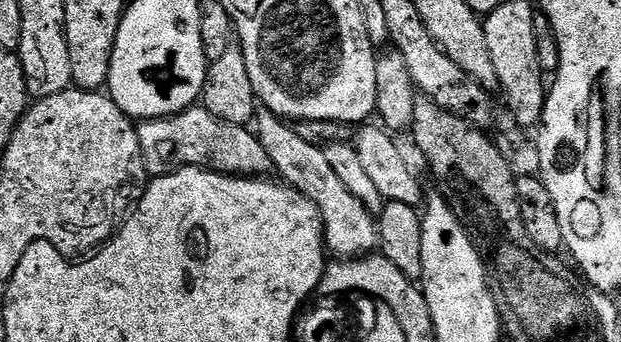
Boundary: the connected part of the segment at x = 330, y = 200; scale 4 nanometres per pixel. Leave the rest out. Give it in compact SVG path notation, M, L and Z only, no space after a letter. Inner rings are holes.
M262 117L259 118L261 121L258 127L256 126L257 137L260 138L262 147L266 147L266 155L270 155L273 170L277 174L280 172L285 177L281 178L291 188L297 189L319 211L320 222L324 225L327 252L336 259L355 259L371 254L380 244L377 218L342 184L342 179L334 175L334 167L330 167L323 148L302 139L278 117Z

